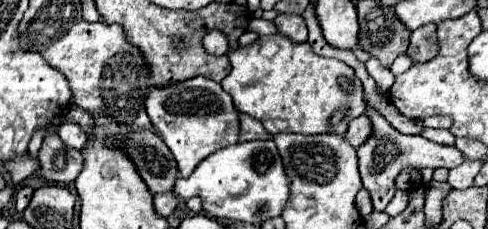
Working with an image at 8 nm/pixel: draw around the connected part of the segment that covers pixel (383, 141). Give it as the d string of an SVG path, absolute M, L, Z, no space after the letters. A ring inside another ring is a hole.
M367 107L367 115L371 115L371 123L373 123L373 135L371 139L367 139L367 143L363 147L357 149L359 153L359 173L361 173L361 181L363 187L369 191L371 201L373 201L373 211L383 211L387 207L387 203L393 199L395 195L395 177L401 173L401 169L405 167L445 167L445 169L453 169L457 165L461 165L465 161L465 157L461 155L461 151L455 145L439 145L433 143L429 139L423 139L421 135L403 135L397 129L393 129L375 109Z

